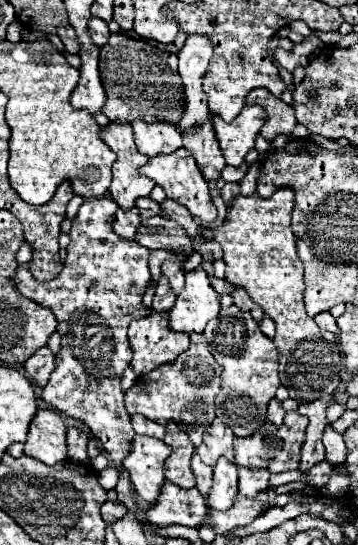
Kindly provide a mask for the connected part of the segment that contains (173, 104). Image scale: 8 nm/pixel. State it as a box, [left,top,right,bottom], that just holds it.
[100,33,186,123]

